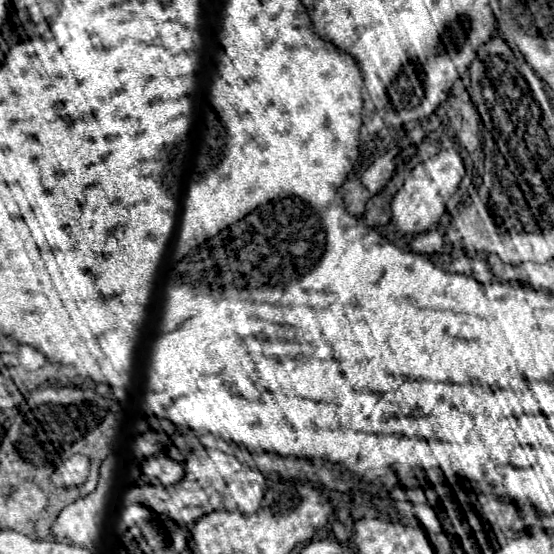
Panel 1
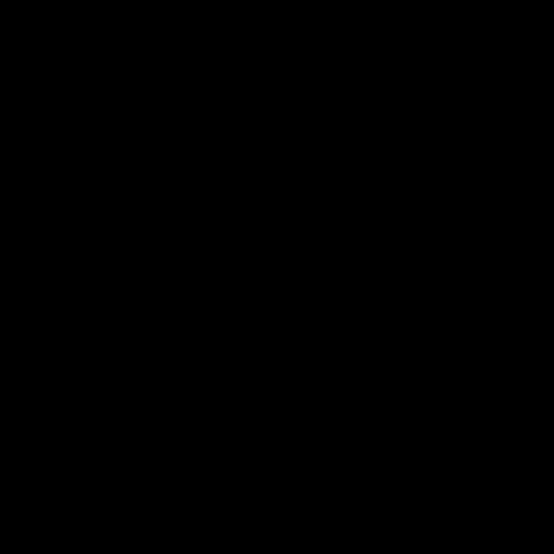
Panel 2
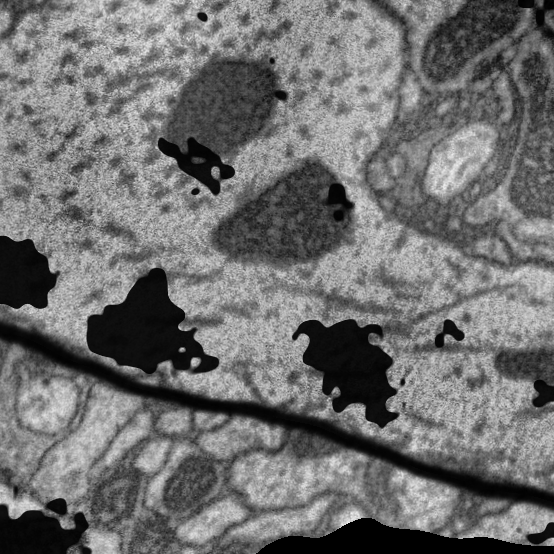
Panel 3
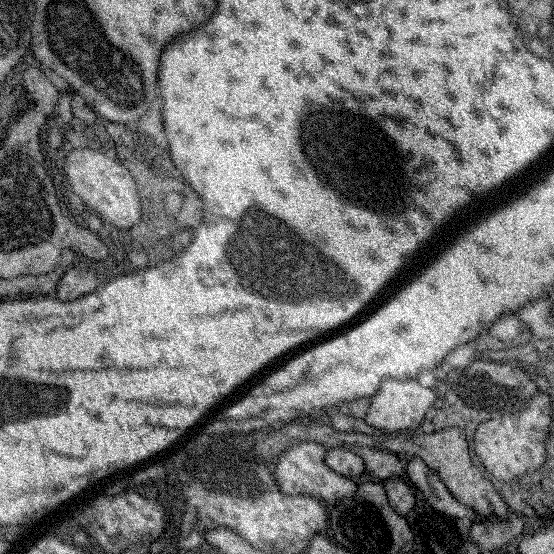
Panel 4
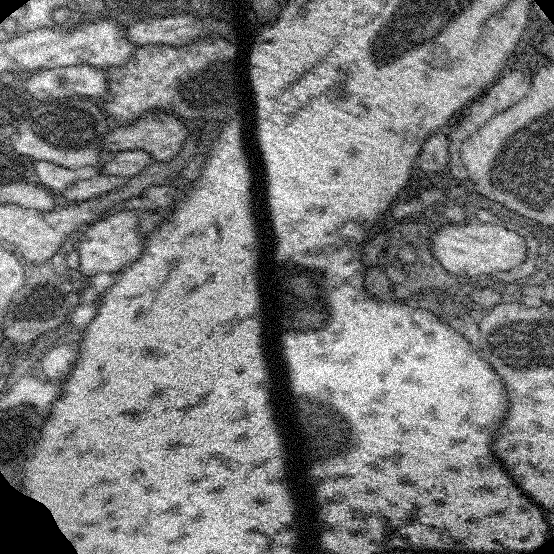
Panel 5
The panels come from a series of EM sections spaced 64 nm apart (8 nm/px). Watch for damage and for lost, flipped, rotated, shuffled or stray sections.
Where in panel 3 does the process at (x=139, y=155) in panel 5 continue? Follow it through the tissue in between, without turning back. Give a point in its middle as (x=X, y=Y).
(x=206, y=419)

